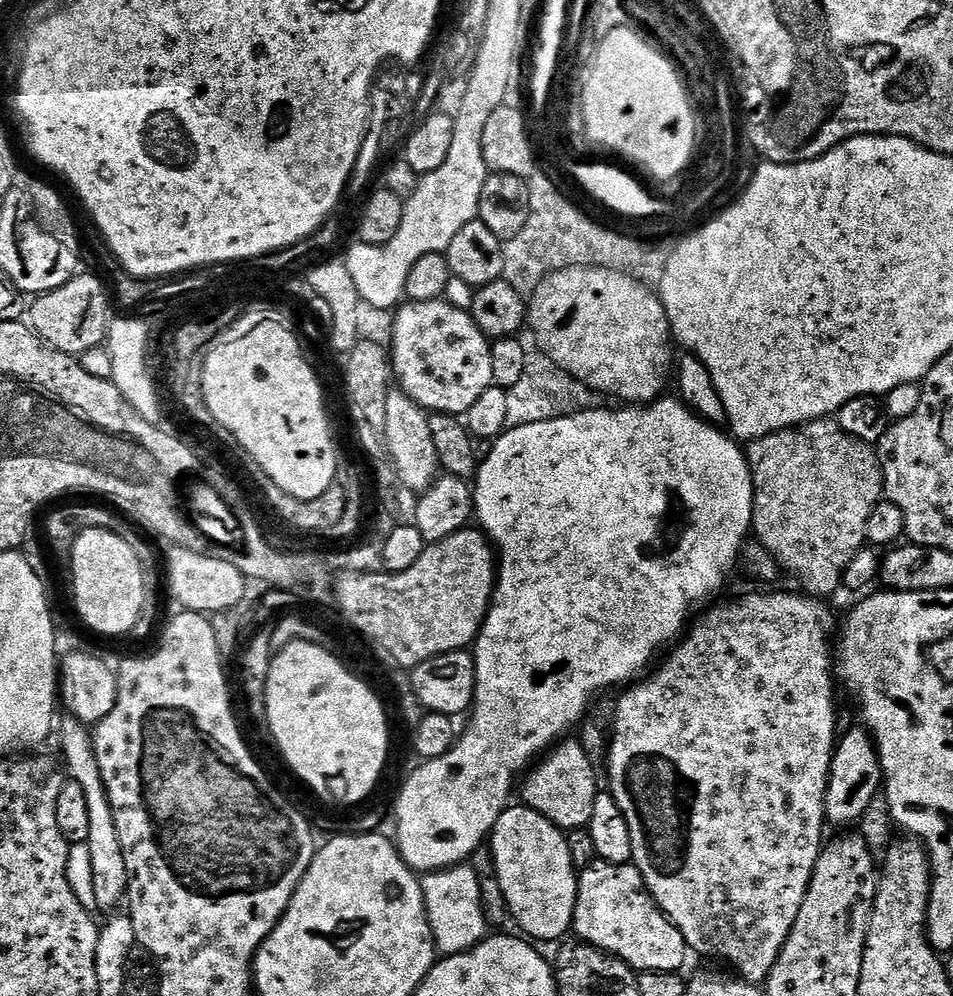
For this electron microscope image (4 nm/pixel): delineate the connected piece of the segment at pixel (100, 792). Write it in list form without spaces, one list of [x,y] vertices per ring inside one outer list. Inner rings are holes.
[[[68,718],[64,724],[64,733],[60,736],[60,748],[64,751],[62,764],[66,769],[67,779],[82,786],[82,794],[86,794],[86,806],[90,809],[90,834],[86,843],[90,850],[90,862],[94,866],[96,908],[106,912],[105,914],[112,914],[119,909],[116,908],[119,904],[125,903],[129,879],[126,858],[118,838],[118,826],[114,822],[114,810],[110,806],[108,791],[102,782],[102,770],[98,770],[98,758],[92,749],[89,729],[79,720]]]

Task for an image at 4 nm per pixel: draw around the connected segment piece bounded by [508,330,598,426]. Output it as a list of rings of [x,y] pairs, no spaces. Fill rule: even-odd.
[[[530,330],[519,333],[518,339],[525,350],[525,372],[520,383],[508,392],[508,424],[533,424],[557,420],[563,416],[573,416],[579,412],[587,412],[597,407],[597,393],[574,378],[566,370],[558,367],[540,348],[538,338]]]

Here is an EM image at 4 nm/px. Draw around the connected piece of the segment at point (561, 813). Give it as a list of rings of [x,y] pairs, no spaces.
[[[572,739],[573,741],[567,740],[557,743],[539,761],[541,764],[538,765],[539,763],[537,763],[523,777],[523,780],[525,779],[524,789],[521,790],[520,796],[524,799],[521,801],[527,807],[545,816],[557,828],[561,830],[569,830],[568,828],[584,830],[587,829],[590,814],[594,811],[594,798],[598,791],[598,785],[596,785],[598,768],[592,763],[591,758],[584,753],[583,744],[575,739]]]

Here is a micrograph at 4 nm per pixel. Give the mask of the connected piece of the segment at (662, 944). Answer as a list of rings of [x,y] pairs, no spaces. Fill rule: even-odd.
[[[597,859],[588,869],[579,873],[576,881],[576,909],[572,919],[572,928],[579,939],[595,948],[601,948],[610,956],[625,960],[637,973],[641,972],[680,972],[683,969],[684,955],[690,949],[682,934],[668,921],[662,909],[656,905],[648,888],[644,885],[642,874],[632,864],[608,864]]]

